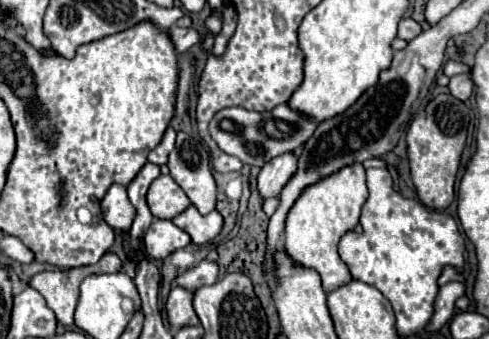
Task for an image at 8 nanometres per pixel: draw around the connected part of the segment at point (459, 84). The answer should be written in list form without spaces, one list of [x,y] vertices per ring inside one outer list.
[[[463,73],[463,75],[455,75],[449,79],[449,91],[453,97],[461,99],[461,101],[467,101],[473,93],[473,81],[471,81],[471,75],[469,73]]]

